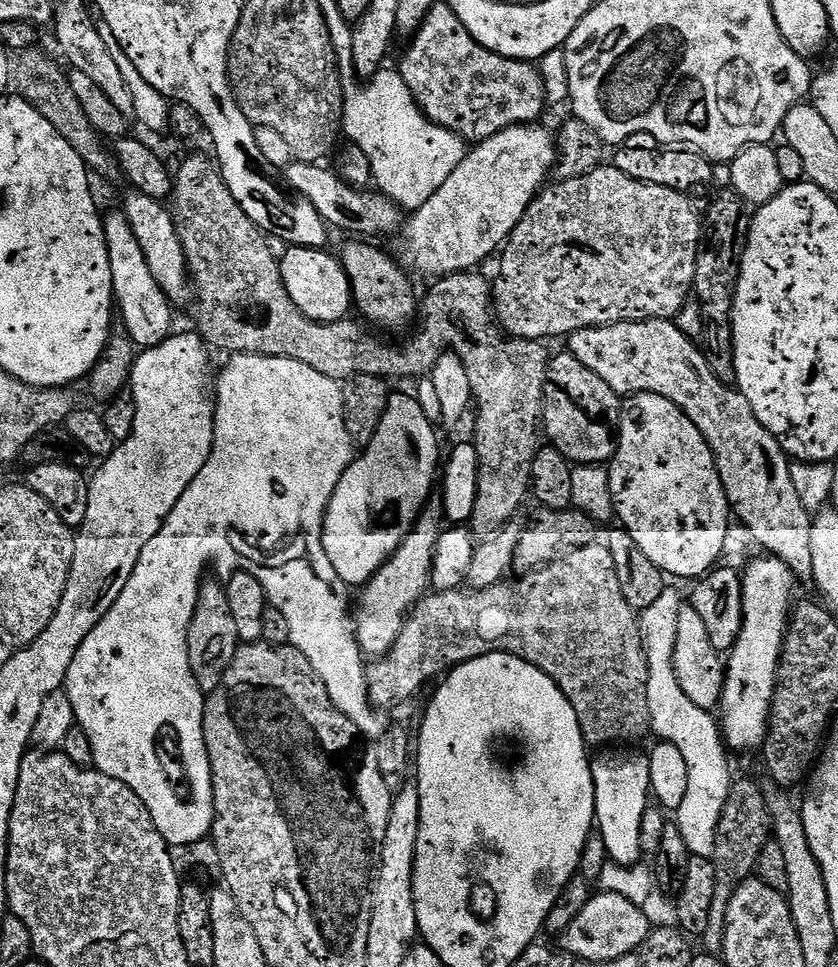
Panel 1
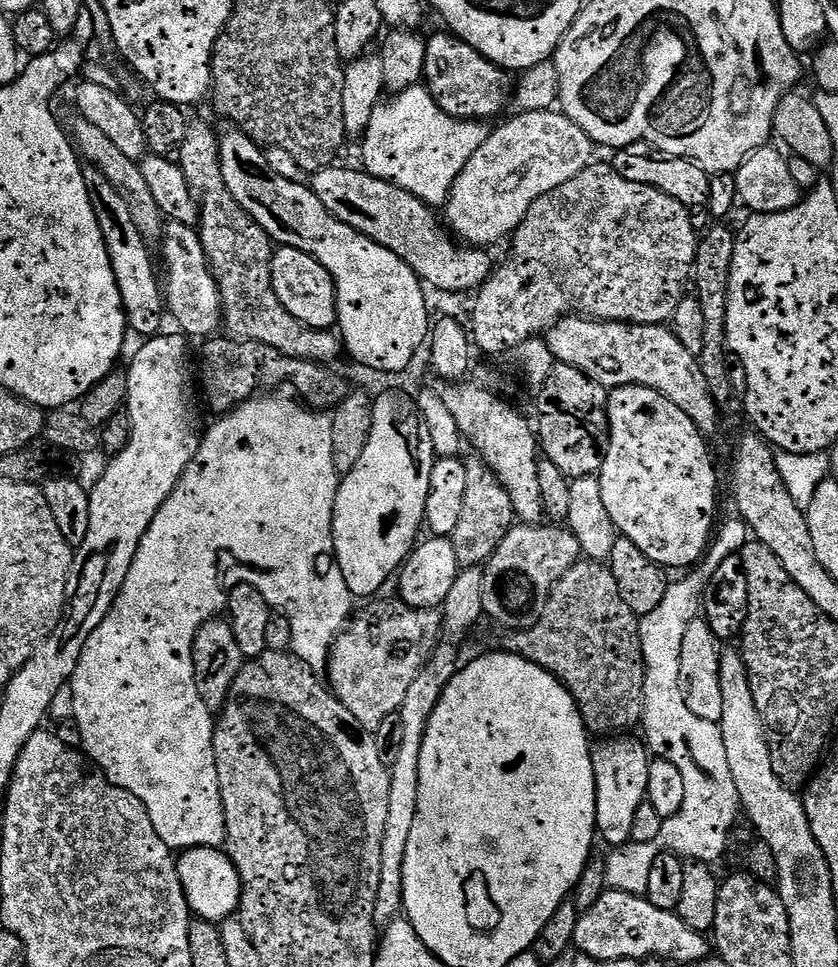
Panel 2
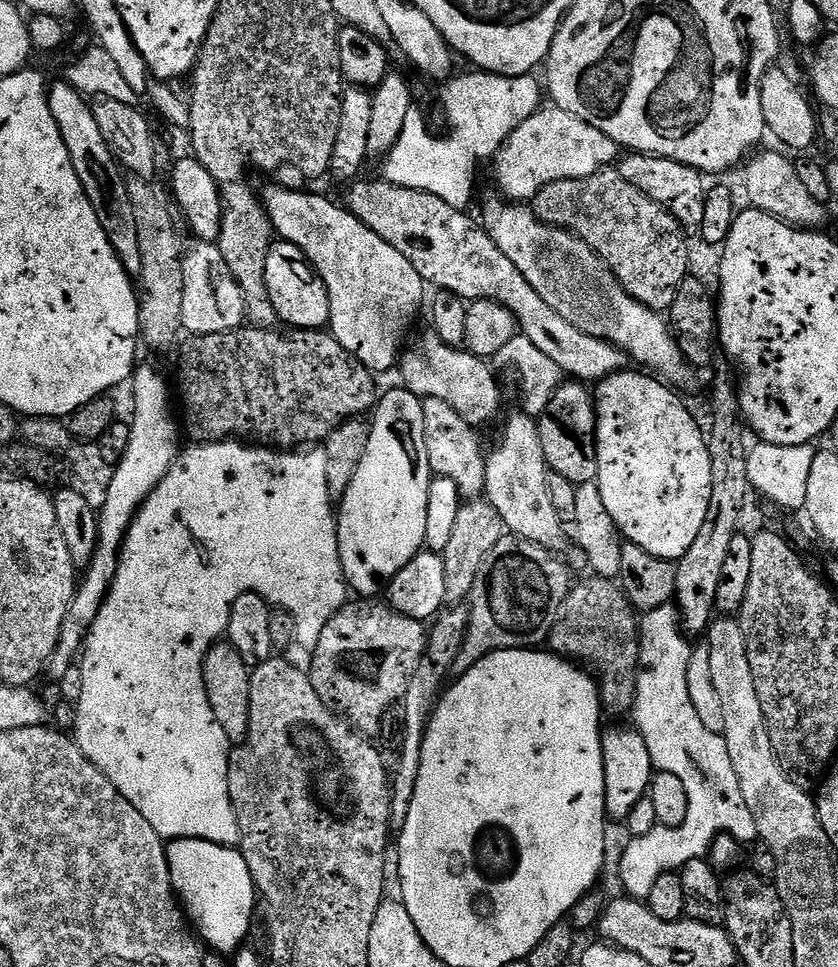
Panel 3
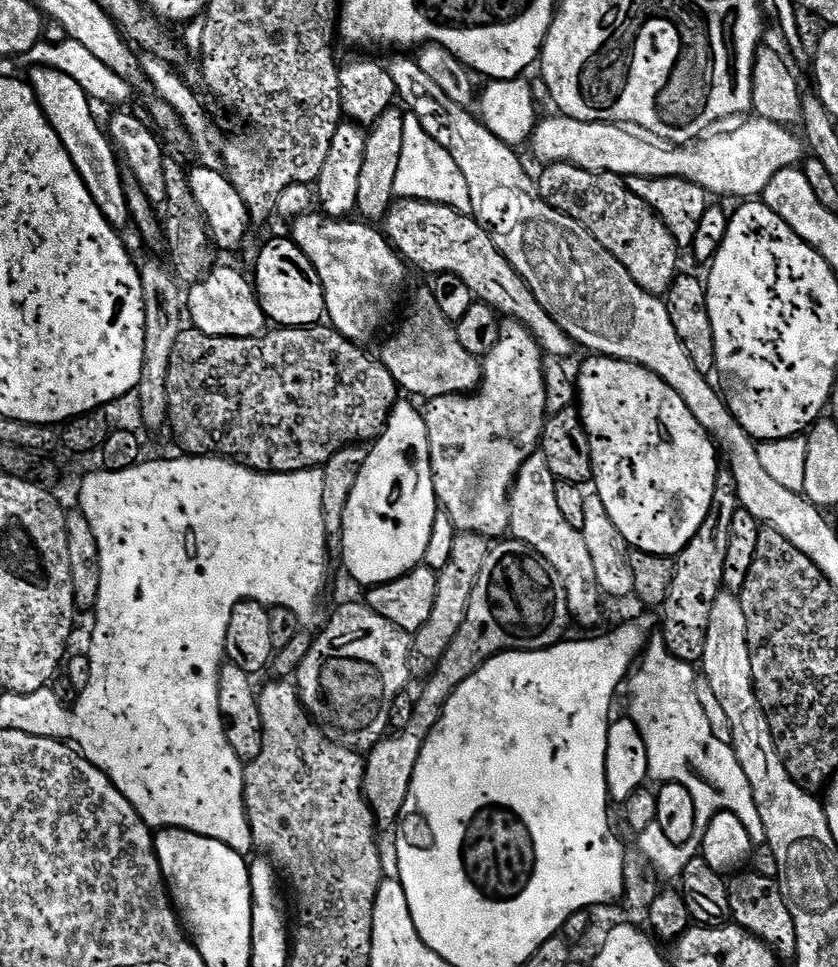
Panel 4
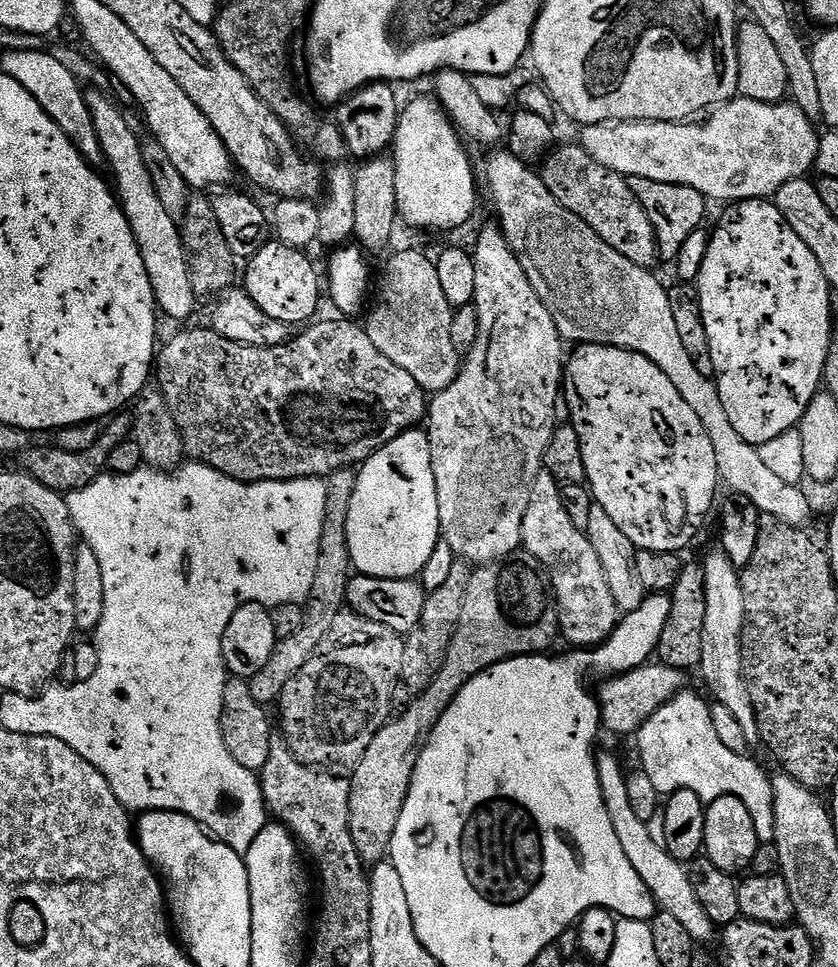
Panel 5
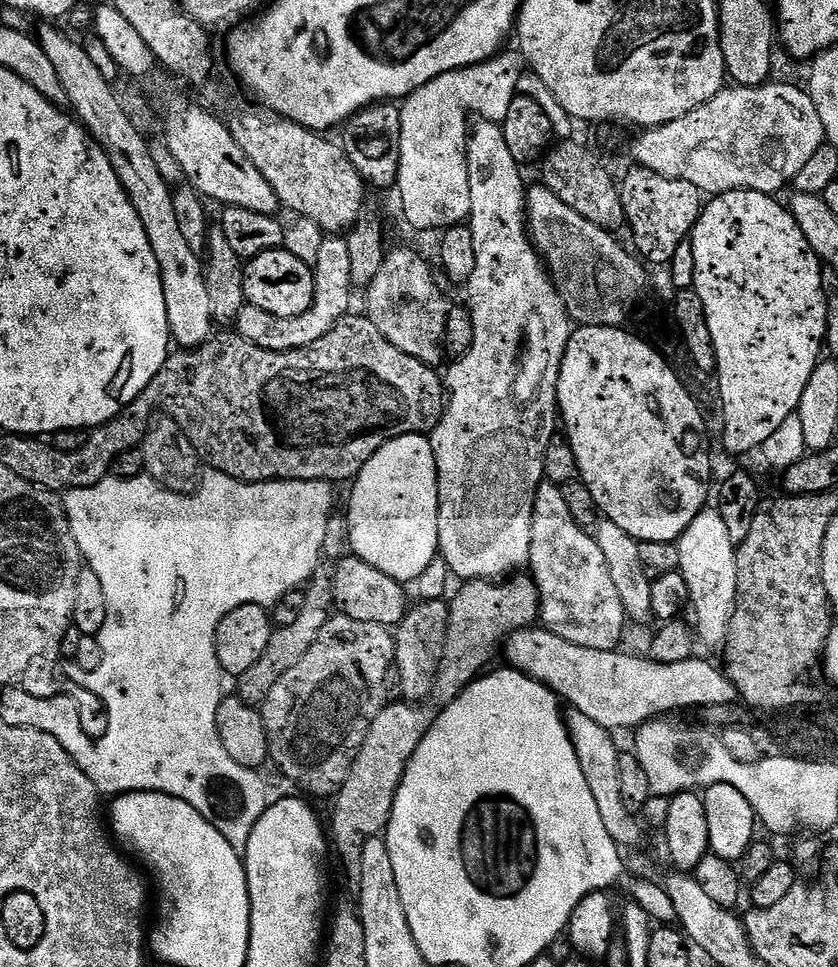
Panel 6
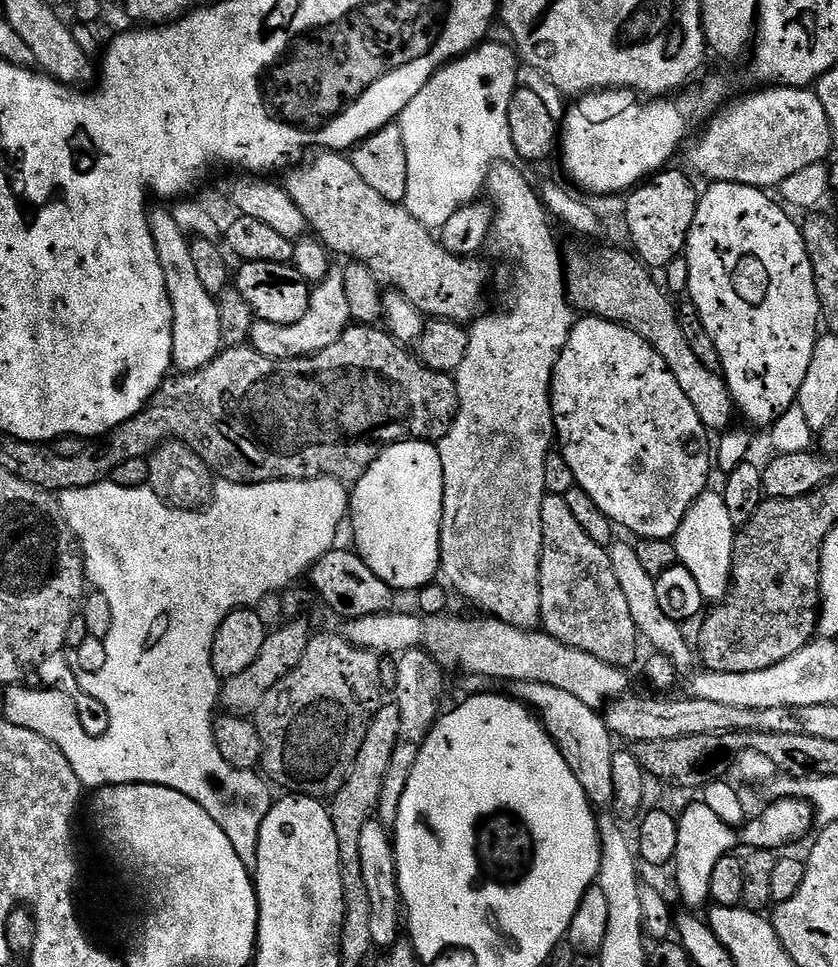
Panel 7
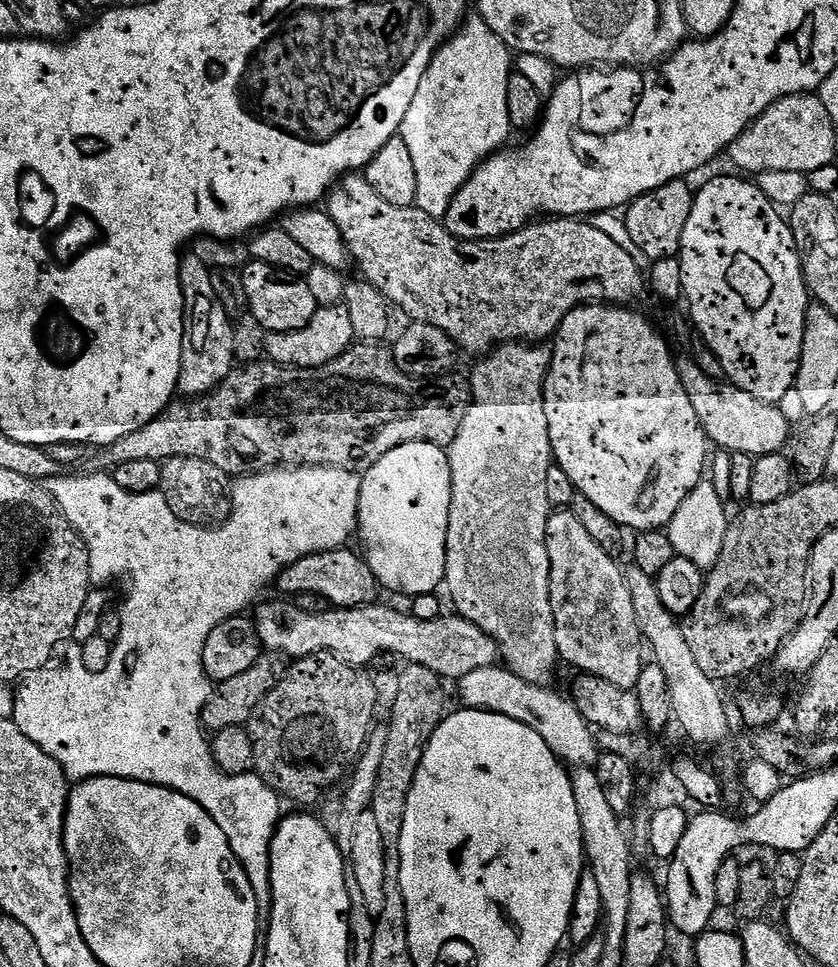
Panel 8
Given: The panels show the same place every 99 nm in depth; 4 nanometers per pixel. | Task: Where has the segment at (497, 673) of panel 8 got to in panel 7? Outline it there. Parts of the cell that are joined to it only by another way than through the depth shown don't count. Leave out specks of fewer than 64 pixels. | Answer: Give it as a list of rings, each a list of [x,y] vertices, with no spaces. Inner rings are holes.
[[[515,682],[511,688],[511,695],[539,716],[562,758],[566,758],[570,770],[574,770],[574,778],[582,782],[582,790],[586,790],[593,805],[597,809],[611,805],[614,801],[614,737],[608,731],[603,715],[597,709],[586,706],[586,702],[574,698],[574,694],[542,682]]]

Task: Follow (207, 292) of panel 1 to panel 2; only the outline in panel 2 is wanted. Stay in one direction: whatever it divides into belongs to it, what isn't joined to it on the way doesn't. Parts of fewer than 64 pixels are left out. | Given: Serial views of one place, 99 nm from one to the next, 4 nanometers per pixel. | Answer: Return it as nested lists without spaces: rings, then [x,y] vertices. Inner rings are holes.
[[[189,123],[185,130],[185,138],[178,147],[182,174],[186,174],[190,190],[200,201],[200,241],[220,291],[224,311],[222,324],[225,329],[228,327],[227,335],[237,340],[253,340],[265,344],[278,350],[283,356],[290,356],[295,360],[310,360],[325,366],[335,365],[340,352],[342,356],[342,341],[339,335],[326,328],[311,328],[298,322],[298,318],[294,318],[294,314],[290,314],[290,310],[286,310],[286,306],[278,302],[278,294],[274,294],[272,281],[274,241],[266,234],[266,230],[262,230],[262,226],[258,226],[258,222],[254,222],[254,218],[250,218],[250,214],[246,214],[246,210],[242,210],[242,206],[238,206],[238,202],[234,202],[230,190],[226,190],[226,182],[220,173],[220,141],[217,133],[212,133],[212,128],[208,124]],[[483,459],[464,460],[466,466],[466,495],[462,515],[454,534],[450,537],[458,562],[465,568],[479,568],[498,550],[502,538],[517,523],[516,511],[510,502],[510,494],[494,474],[494,470]]]

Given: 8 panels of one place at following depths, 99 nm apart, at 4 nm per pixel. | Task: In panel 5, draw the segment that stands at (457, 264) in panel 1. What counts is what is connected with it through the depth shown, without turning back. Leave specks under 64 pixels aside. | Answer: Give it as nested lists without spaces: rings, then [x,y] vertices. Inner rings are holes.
[[[740,96],[719,105],[709,116],[709,120],[699,122],[622,120],[590,124],[581,131],[584,133],[578,143],[598,166],[606,166],[619,176],[690,186],[712,202],[772,198],[786,182],[813,171],[820,136],[817,125],[797,104],[767,104]]]

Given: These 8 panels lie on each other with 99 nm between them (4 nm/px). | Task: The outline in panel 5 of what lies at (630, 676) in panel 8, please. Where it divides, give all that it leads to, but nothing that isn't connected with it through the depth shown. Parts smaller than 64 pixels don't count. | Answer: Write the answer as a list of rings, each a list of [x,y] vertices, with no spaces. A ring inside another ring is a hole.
[[[543,470],[534,478],[526,514],[522,518],[522,548],[538,558],[552,585],[560,636],[568,639],[573,649],[591,650],[608,639],[622,613],[614,602],[614,594],[610,594],[602,562],[598,562],[598,554],[588,540],[587,532],[578,530],[578,526],[570,522],[570,514],[566,514],[566,508],[562,506],[561,487],[550,473]]]

